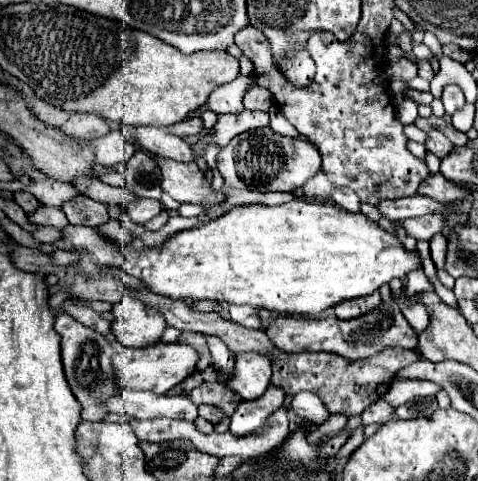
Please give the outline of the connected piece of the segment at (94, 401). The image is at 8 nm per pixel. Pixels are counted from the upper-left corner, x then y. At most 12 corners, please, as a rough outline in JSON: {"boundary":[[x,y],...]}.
{"boundary":[[66,313],[54,327],[82,419],[118,395],[112,345]]}

